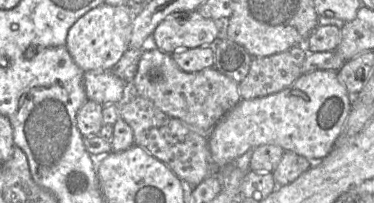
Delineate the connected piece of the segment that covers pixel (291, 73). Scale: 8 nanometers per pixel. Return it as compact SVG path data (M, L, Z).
M303 45L294 46L281 53L254 57L246 77L239 83L241 98L254 99L277 93L294 83L303 73L302 65L308 52Z

